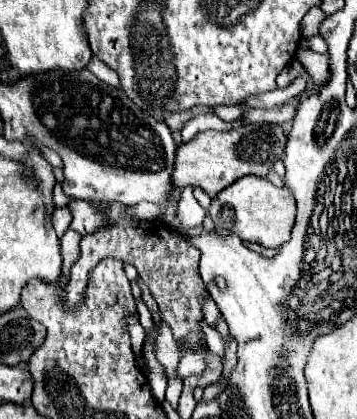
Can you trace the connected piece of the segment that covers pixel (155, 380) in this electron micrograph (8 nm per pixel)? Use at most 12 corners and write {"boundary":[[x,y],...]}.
{"boundary":[[157,331],[145,343],[145,355],[151,367],[149,383],[155,399],[165,399],[167,379],[161,363],[155,359],[153,343]]}

